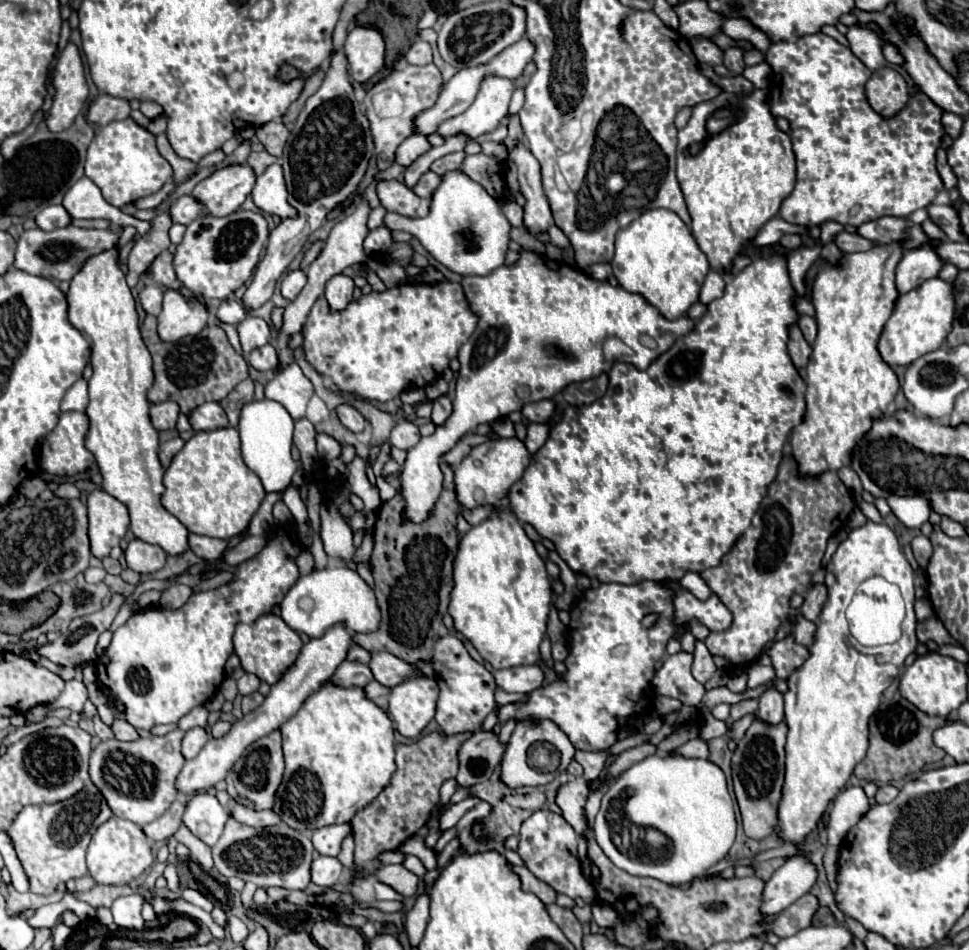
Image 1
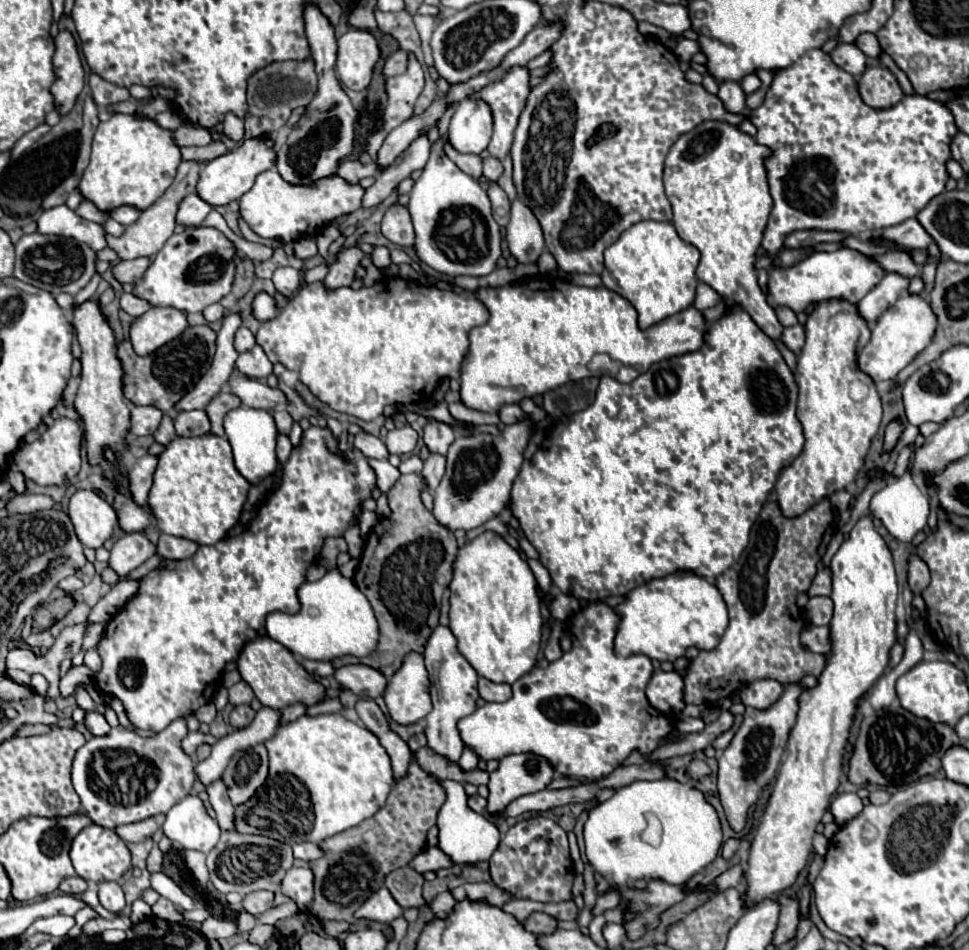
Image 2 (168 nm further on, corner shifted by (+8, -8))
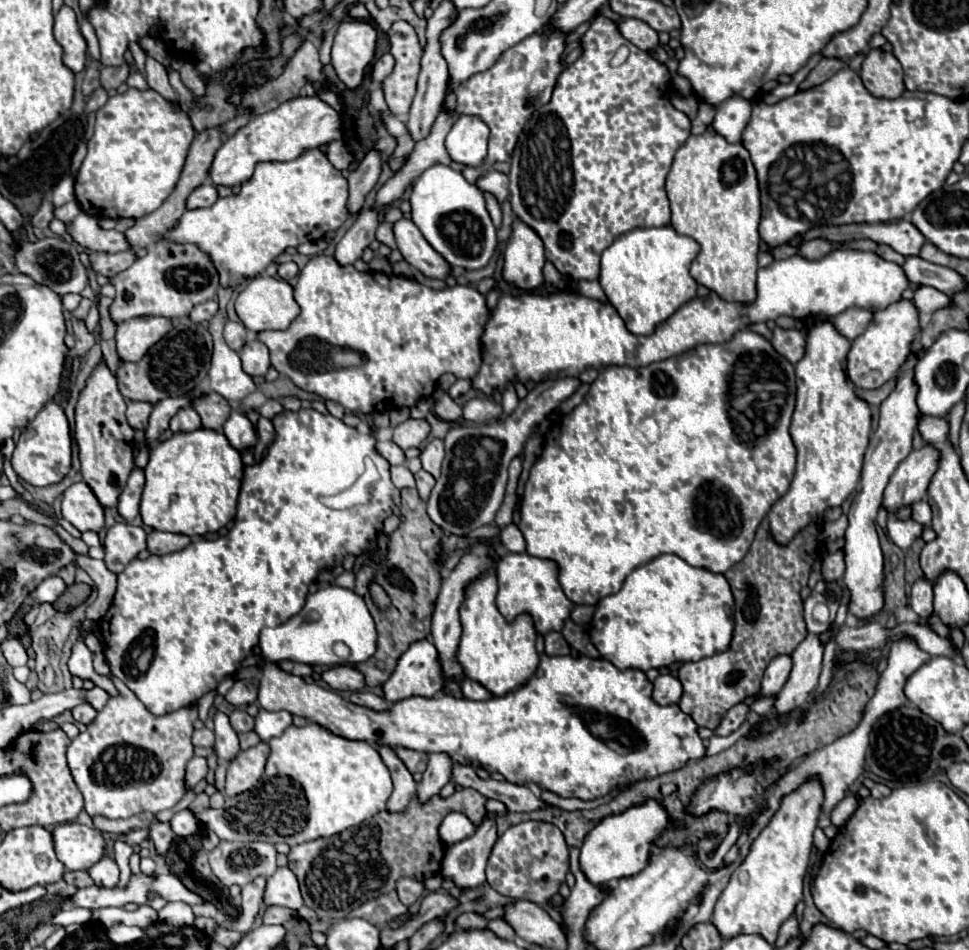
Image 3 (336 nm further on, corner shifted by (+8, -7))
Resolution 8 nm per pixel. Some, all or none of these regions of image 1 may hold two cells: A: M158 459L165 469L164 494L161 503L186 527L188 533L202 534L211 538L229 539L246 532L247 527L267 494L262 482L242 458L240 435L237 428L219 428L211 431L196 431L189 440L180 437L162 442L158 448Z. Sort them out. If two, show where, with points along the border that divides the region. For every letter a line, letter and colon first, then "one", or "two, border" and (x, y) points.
A: two, border (185, 441), (173, 456), (166, 469)

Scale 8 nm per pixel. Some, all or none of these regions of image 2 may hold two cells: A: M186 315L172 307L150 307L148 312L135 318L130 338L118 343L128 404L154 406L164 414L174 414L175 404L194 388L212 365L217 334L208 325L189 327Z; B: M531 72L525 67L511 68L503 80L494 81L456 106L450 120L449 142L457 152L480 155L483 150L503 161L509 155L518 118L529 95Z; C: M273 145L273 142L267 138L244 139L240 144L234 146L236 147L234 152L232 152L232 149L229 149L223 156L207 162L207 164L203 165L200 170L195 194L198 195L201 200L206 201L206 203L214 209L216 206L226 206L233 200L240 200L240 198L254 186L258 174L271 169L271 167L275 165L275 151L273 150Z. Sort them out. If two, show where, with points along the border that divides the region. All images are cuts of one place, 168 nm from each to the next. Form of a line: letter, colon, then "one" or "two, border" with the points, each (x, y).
A: two, border (189, 327), (180, 335), (145, 355), (139, 355), (133, 349), (129, 338)
B: two, border (471, 97), (481, 98), (489, 105), (493, 118), (493, 127), (487, 149)
C: one

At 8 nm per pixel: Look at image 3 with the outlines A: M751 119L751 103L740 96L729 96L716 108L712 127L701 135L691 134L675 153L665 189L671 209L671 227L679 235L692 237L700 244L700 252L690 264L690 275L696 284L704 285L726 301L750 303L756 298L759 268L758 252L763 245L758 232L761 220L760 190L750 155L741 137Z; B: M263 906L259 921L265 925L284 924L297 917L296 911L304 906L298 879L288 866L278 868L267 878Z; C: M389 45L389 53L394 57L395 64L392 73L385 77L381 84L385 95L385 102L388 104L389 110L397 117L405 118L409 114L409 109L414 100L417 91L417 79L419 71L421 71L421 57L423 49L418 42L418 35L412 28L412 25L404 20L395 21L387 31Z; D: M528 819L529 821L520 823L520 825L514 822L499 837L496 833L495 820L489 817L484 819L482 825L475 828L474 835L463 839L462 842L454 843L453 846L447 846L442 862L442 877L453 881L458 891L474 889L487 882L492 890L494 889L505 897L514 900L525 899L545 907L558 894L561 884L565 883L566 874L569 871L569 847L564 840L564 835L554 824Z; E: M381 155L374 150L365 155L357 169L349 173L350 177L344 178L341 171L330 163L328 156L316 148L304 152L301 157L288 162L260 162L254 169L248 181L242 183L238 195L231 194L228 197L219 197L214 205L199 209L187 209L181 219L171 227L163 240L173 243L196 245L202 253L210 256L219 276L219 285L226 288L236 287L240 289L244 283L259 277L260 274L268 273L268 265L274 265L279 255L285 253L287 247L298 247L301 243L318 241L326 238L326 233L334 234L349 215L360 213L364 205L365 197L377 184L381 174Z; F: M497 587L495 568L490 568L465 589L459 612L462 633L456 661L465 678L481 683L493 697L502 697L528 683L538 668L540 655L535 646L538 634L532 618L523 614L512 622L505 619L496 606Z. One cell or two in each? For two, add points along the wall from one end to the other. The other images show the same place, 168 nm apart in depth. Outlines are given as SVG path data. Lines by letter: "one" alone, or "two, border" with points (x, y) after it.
A: two, border (710, 129), (713, 129), (729, 142), (740, 142)
B: two, border (264, 907), (266, 905), (279, 905), (296, 910)
C: one
D: two, border (497, 836), (491, 846), (484, 869), (487, 881)
E: two, border (347, 179), (348, 195), (345, 209), (350, 214)
F: one

